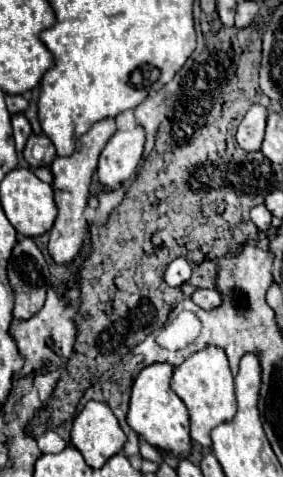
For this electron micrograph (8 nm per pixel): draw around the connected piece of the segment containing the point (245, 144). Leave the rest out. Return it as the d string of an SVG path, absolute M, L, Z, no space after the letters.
M259 104L251 106L245 118L241 120L237 128L237 144L245 152L257 152L261 148L265 134L265 120L267 120L267 110Z

